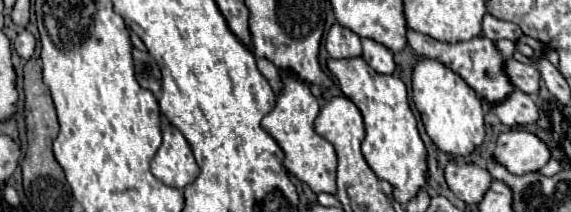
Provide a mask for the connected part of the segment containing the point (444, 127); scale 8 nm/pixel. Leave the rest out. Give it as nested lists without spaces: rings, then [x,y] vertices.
[[[422,58],[412,74],[412,98],[432,142],[450,156],[468,156],[484,142],[484,112],[476,92],[438,60]]]

